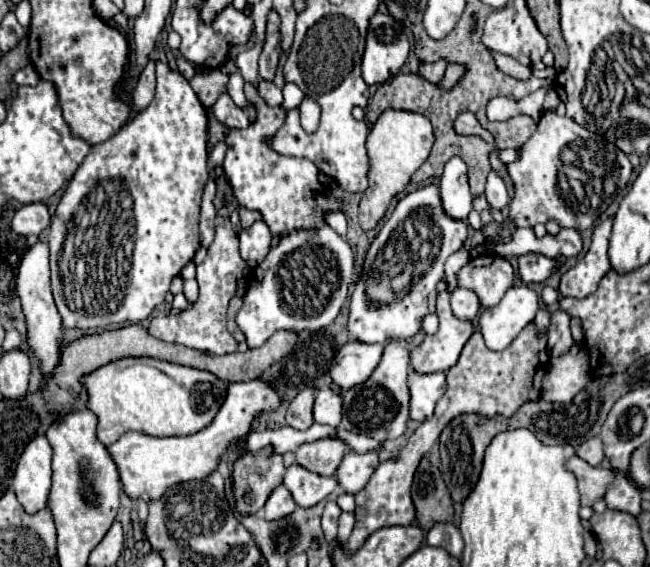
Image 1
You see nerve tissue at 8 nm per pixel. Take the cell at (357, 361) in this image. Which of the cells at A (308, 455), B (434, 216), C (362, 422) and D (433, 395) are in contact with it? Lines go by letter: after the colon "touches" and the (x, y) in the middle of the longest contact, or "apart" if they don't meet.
A: apart
B: touches (366, 342)
C: touches (371, 373)
D: apart

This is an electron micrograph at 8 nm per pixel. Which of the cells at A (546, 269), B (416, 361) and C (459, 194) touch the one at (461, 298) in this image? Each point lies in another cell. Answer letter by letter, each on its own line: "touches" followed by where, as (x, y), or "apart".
A: apart
B: touches (453, 311)
C: apart

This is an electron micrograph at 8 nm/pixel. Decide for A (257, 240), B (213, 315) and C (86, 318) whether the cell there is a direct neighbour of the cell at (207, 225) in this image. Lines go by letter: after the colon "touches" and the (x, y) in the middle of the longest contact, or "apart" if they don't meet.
A: apart
B: touches (214, 231)
C: touches (200, 212)

